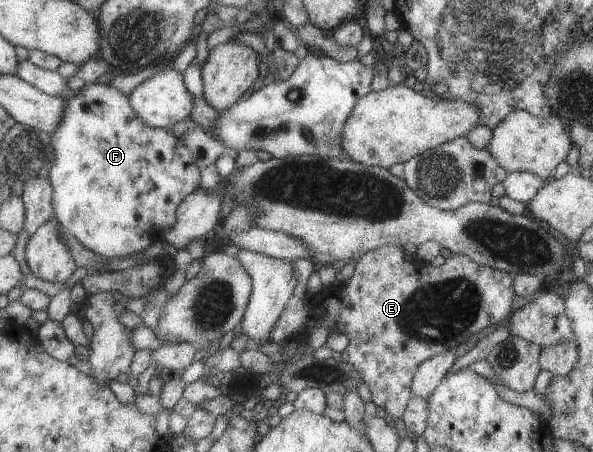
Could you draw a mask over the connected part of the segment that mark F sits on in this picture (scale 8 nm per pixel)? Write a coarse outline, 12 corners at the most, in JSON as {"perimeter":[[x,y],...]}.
{"perimeter":[[111,84],[66,101],[48,179],[106,258],[147,249],[194,155]]}

